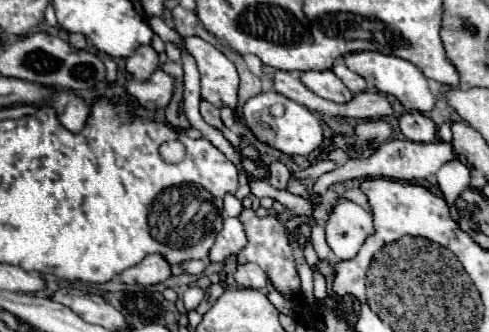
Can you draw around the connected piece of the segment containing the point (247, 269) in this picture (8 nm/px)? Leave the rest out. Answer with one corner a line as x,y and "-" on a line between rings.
245,263
245,265
239,265
237,271
235,271
235,281
241,285
241,287
251,287
251,289
263,289
265,283
267,283
267,275
263,273
263,269
255,263

